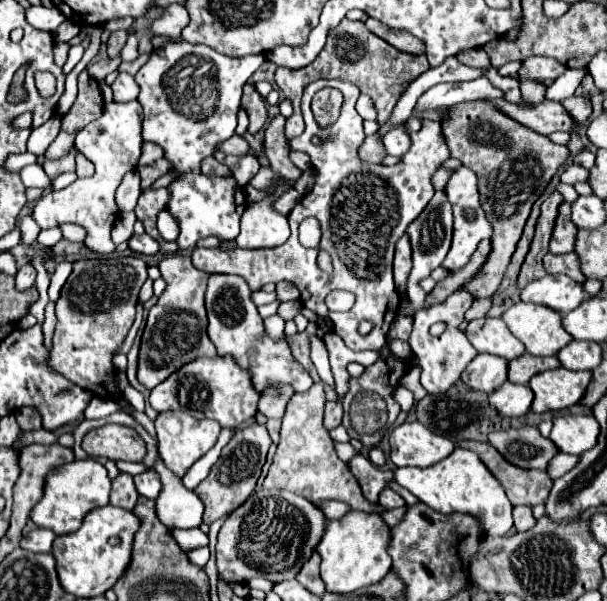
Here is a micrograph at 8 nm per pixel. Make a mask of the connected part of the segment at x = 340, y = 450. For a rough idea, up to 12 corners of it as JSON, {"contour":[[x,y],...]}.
{"contour":[[334,442],[336,453],[348,463],[358,452],[350,442]]}

